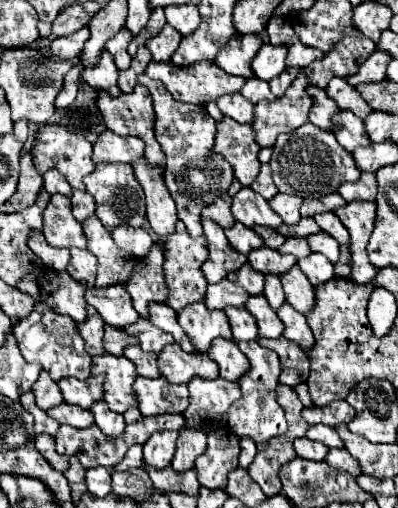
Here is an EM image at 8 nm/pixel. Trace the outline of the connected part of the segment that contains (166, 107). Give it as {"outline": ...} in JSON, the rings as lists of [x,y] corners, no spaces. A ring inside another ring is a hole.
{"outline":[[[148,75],[138,77],[138,83],[146,85],[150,89],[150,95],[154,99],[154,111],[156,111],[156,137],[166,153],[166,173],[164,181],[166,187],[176,201],[178,207],[178,219],[184,221],[188,233],[192,237],[202,235],[202,223],[200,223],[200,211],[216,201],[220,193],[226,193],[228,187],[234,181],[234,171],[230,163],[214,151],[214,137],[216,137],[216,121],[208,115],[204,105],[192,105],[192,103],[178,103],[172,93],[160,83],[150,79]]]}

